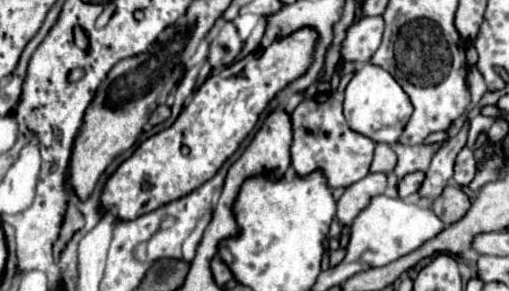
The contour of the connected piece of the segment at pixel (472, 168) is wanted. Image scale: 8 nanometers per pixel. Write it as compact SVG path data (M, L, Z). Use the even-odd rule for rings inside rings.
M463 148L457 158L455 158L455 174L453 174L453 180L459 184L459 186L467 186L477 174L477 162L475 162L475 156L473 156L473 150L471 148Z

